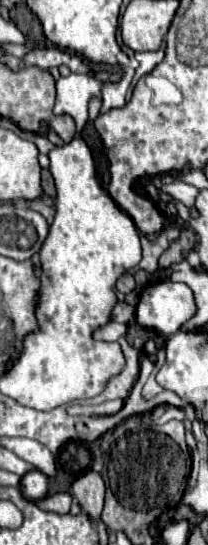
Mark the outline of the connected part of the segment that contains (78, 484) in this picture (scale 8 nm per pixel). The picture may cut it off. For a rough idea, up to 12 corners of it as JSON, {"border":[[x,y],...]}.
{"border":[[89,471],[71,485],[89,519],[99,521],[103,479]]}

